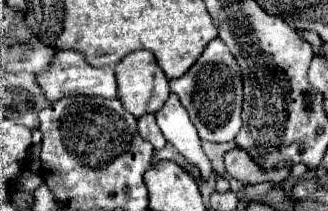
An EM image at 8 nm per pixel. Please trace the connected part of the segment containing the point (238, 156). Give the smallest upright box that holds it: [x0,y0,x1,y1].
[225,148,289,186]

